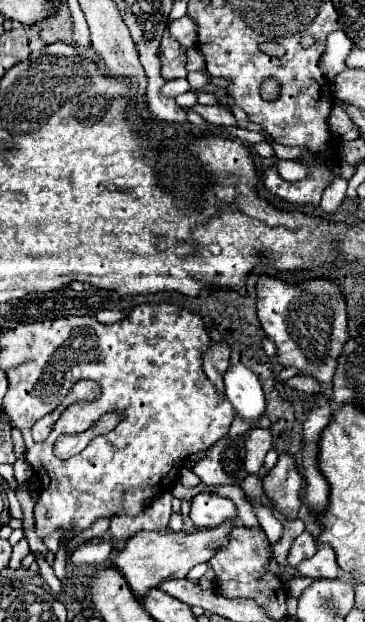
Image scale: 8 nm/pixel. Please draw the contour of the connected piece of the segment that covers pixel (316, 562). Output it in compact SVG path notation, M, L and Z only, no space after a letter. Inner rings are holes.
M327 544L317 546L317 554L311 560L305 560L297 568L303 576L311 578L337 578L339 576L339 564L335 558L335 552L329 550Z

